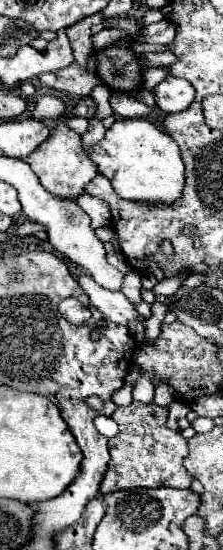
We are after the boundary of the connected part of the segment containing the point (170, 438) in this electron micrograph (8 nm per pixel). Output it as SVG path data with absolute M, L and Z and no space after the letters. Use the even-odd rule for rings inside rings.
M134 401L128 407L118 407L110 417L118 423L120 431L116 437L108 439L108 449L112 459L100 483L102 495L120 489L136 489L136 487L190 489L192 477L182 467L182 459L184 455L188 455L188 443L178 431L166 427L166 407Z

